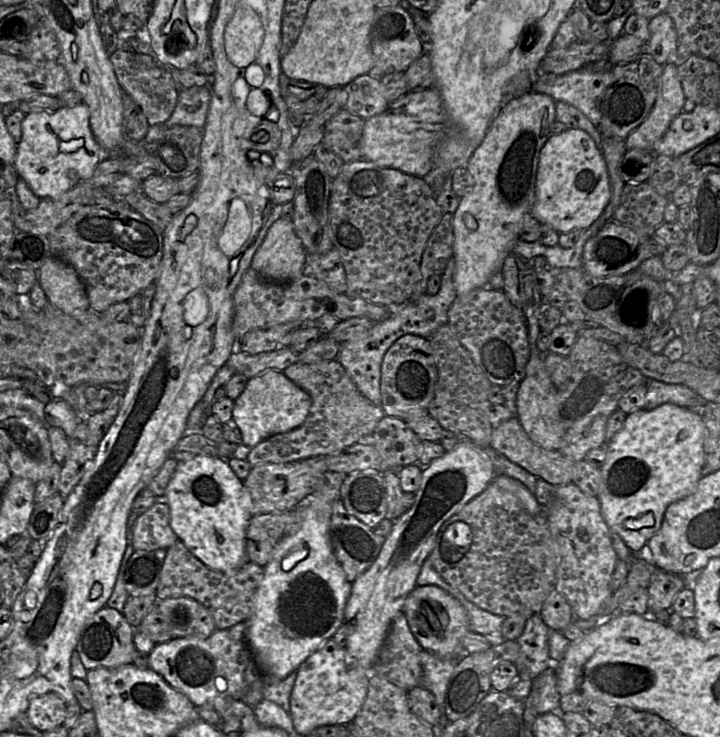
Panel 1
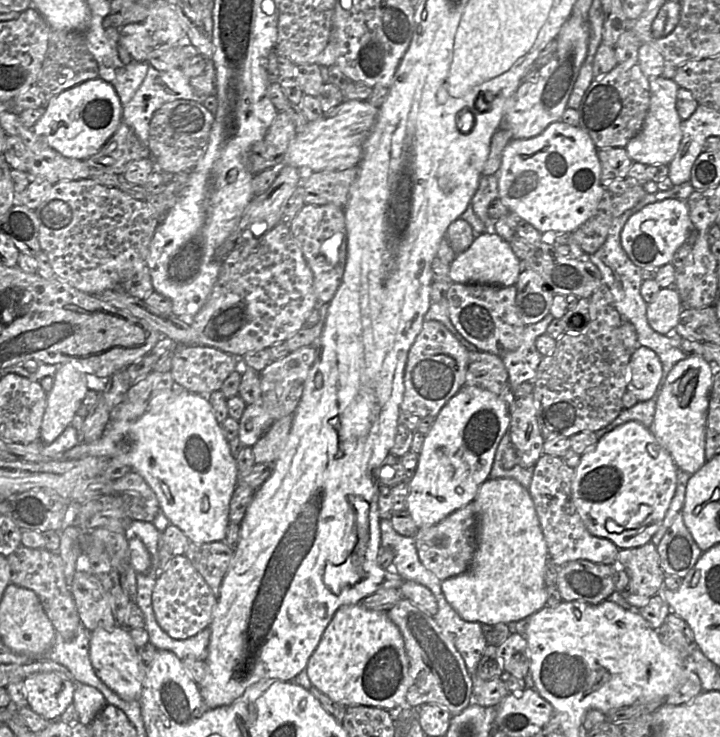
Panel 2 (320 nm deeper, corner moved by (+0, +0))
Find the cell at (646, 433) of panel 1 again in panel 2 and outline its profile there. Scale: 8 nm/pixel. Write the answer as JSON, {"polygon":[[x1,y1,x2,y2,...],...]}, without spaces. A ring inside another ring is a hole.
{"polygon":[[629,421,606,433,581,455,571,484,573,501,592,535,612,541,619,549,643,546,651,541,669,508,677,486,677,469,651,430,637,421]]}

